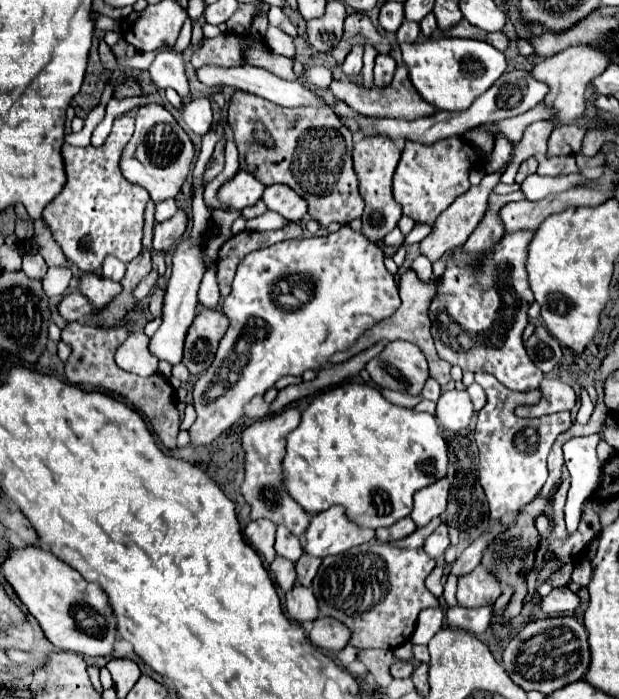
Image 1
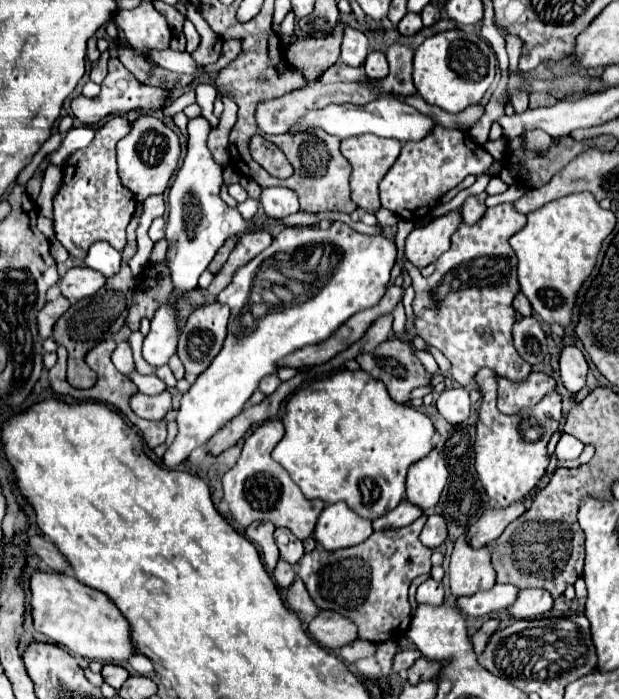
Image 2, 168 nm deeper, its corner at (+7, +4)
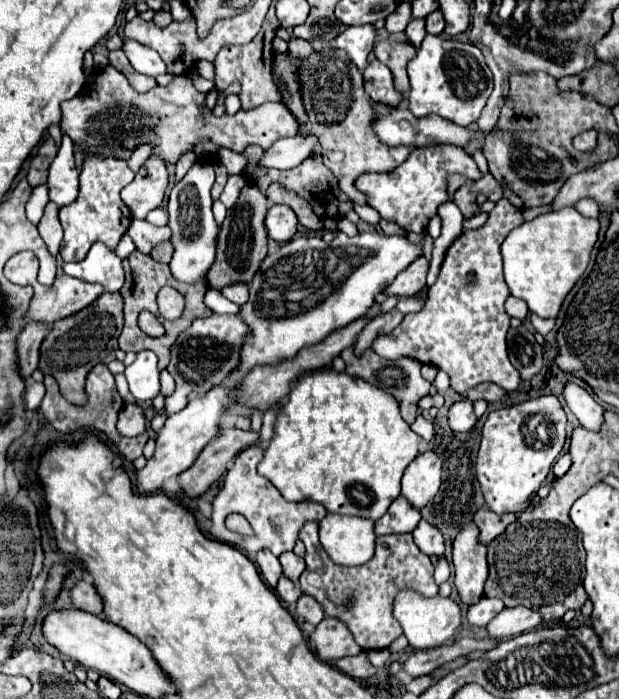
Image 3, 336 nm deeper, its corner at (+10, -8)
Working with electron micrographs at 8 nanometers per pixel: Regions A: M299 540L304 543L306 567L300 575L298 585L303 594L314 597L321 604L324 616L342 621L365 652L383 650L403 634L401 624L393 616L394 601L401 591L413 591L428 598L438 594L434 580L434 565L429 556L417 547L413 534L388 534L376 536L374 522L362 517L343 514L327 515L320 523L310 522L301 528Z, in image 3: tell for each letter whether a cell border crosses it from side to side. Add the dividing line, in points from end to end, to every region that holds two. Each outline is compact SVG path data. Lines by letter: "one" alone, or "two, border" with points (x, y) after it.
A: two, border (318, 524), (321, 548), (337, 564), (358, 565), (367, 560), (375, 548), (376, 536)

